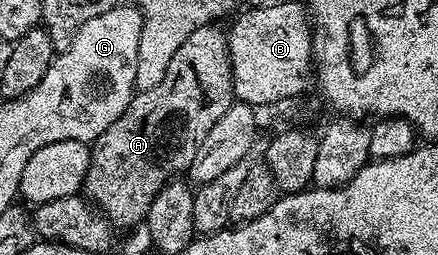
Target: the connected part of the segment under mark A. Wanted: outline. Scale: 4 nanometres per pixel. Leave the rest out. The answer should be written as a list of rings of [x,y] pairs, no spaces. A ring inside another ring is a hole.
[[[216,23],[203,25],[186,35],[186,43],[174,51],[174,59],[170,59],[170,67],[166,67],[163,79],[154,83],[154,87],[140,89],[124,114],[91,142],[92,154],[85,173],[83,192],[113,226],[121,225],[128,229],[147,218],[148,205],[154,203],[154,195],[158,195],[158,191],[162,191],[164,184],[173,180],[174,175],[183,174],[180,173],[183,169],[184,172],[191,170],[202,139],[210,135],[210,127],[214,127],[214,123],[218,123],[218,119],[233,105],[228,39],[225,30],[218,26]]]

